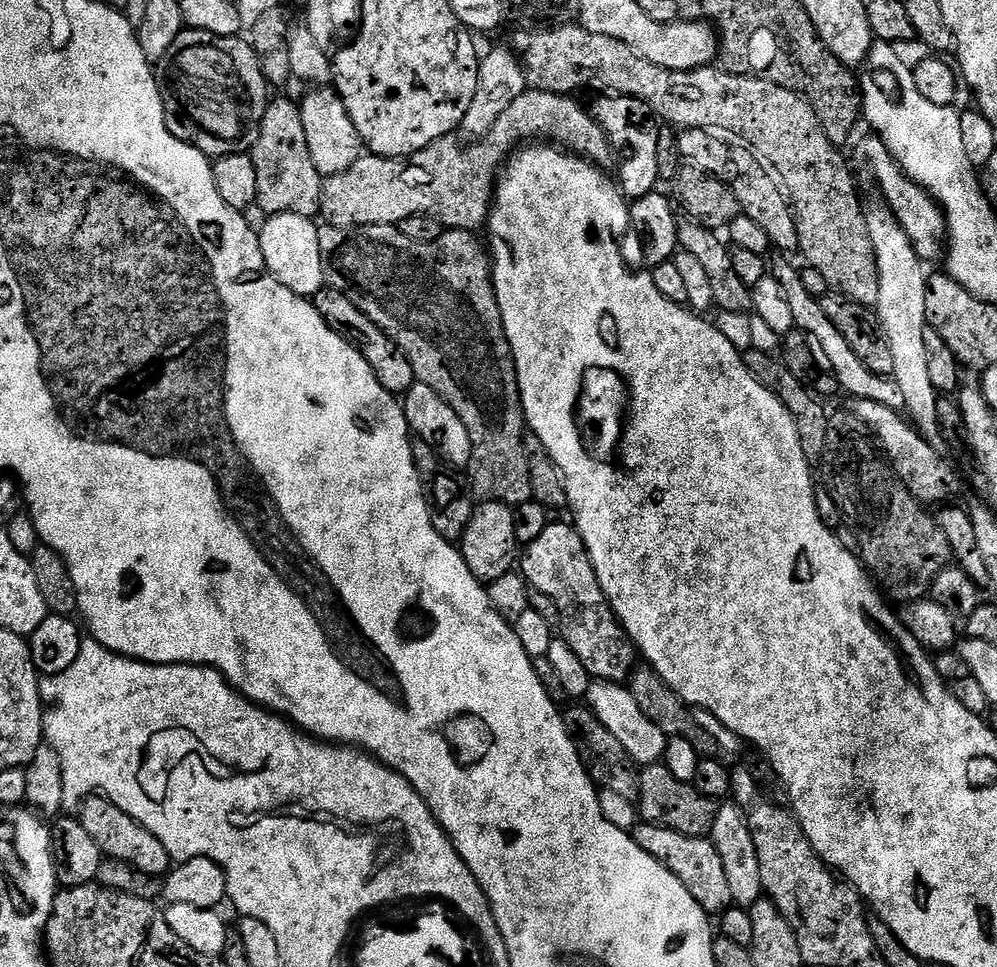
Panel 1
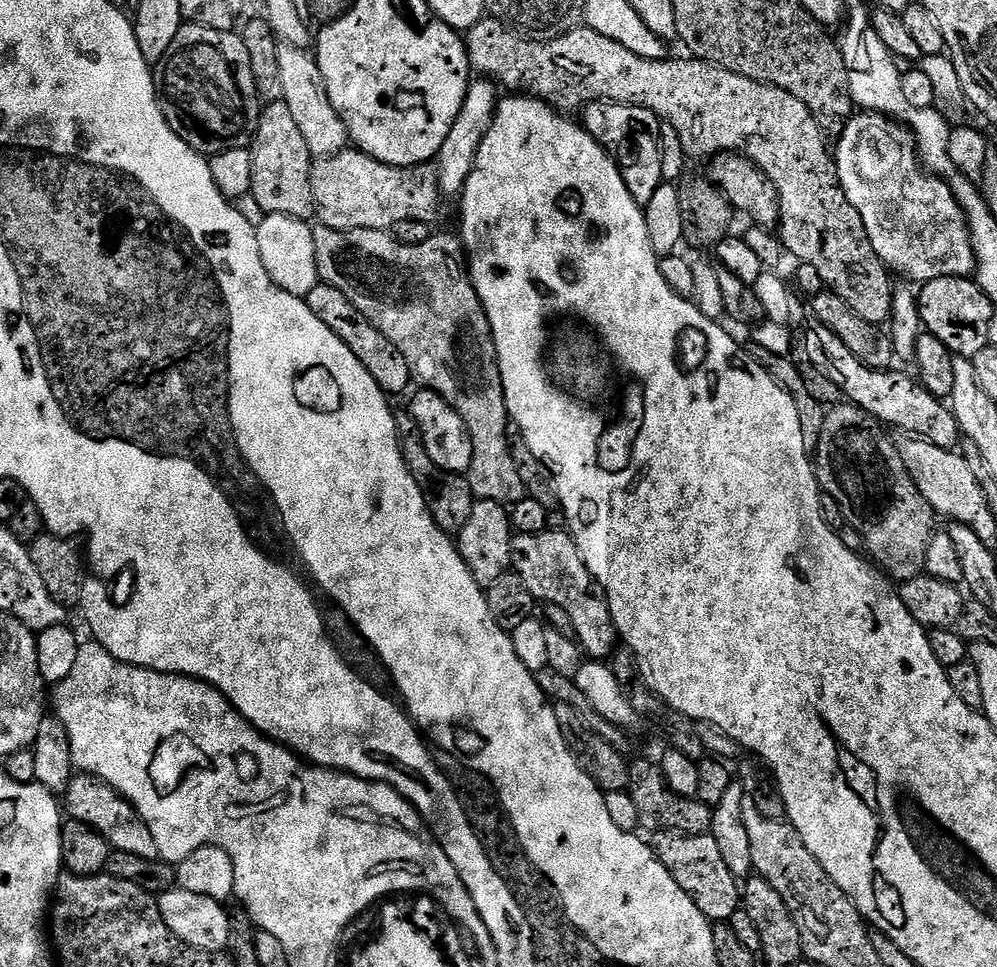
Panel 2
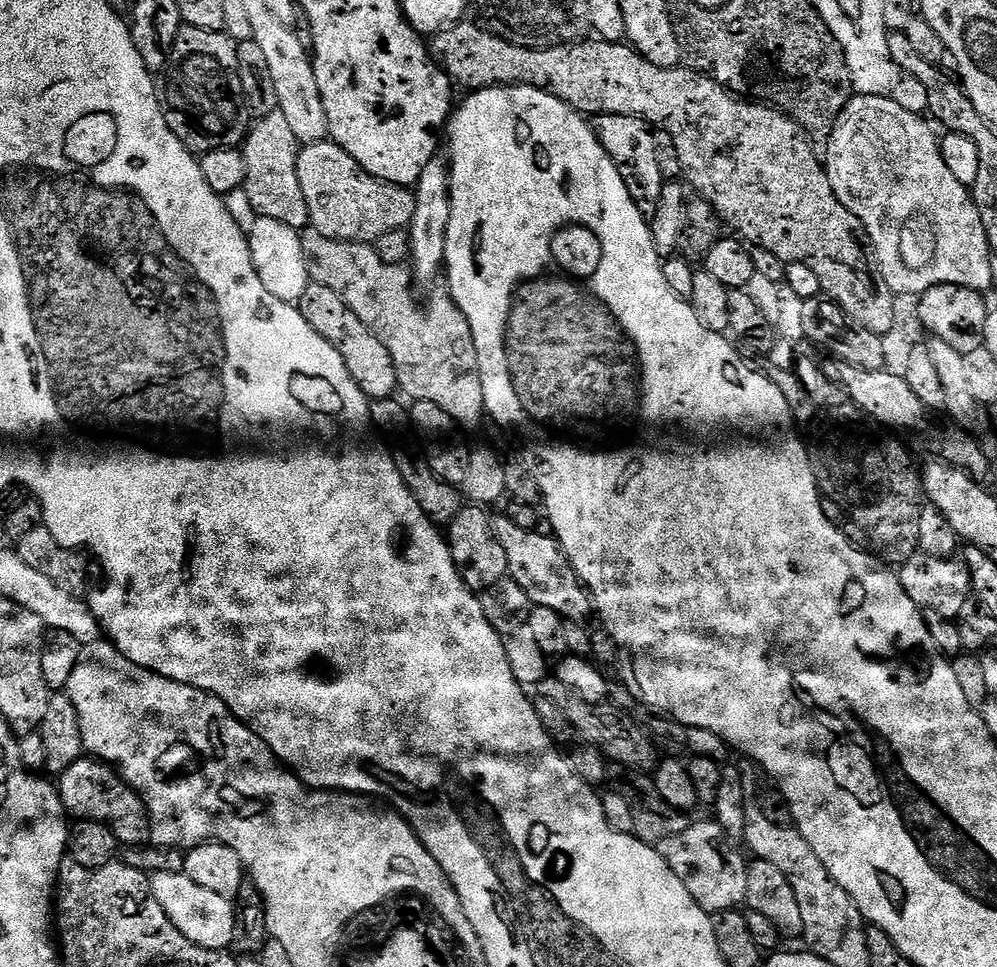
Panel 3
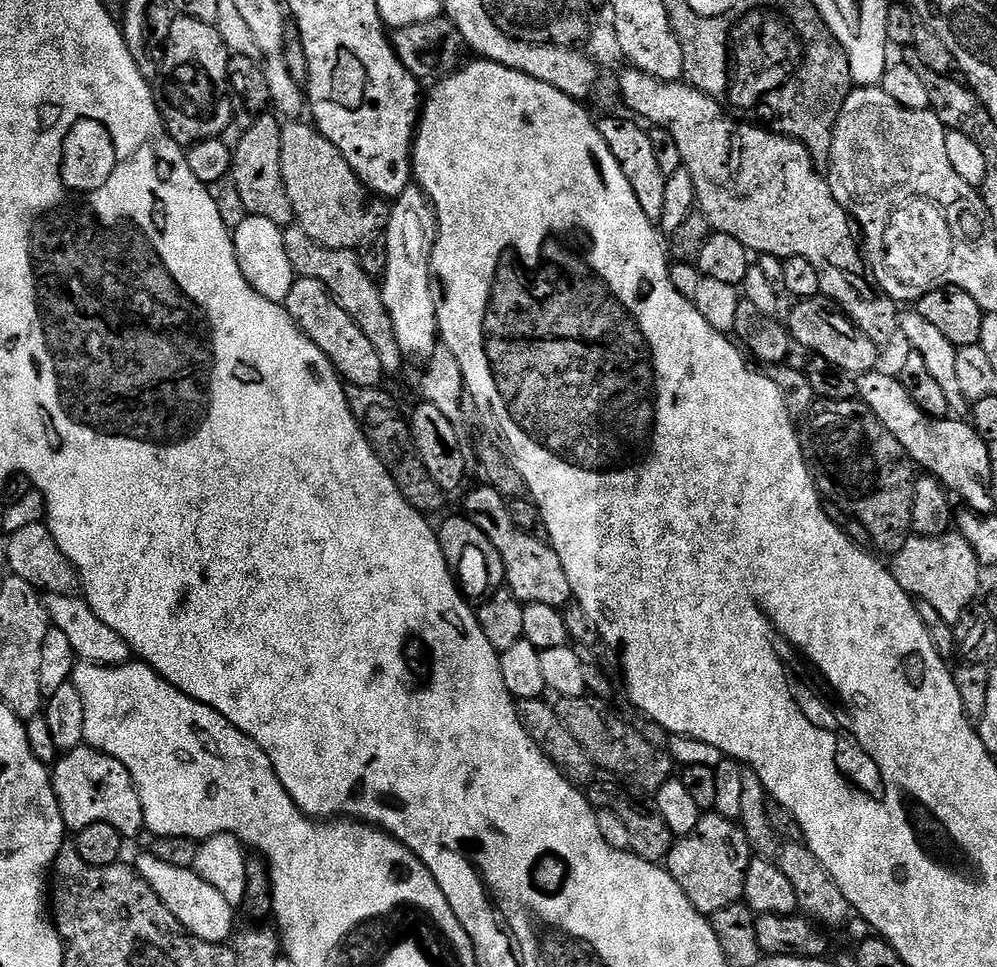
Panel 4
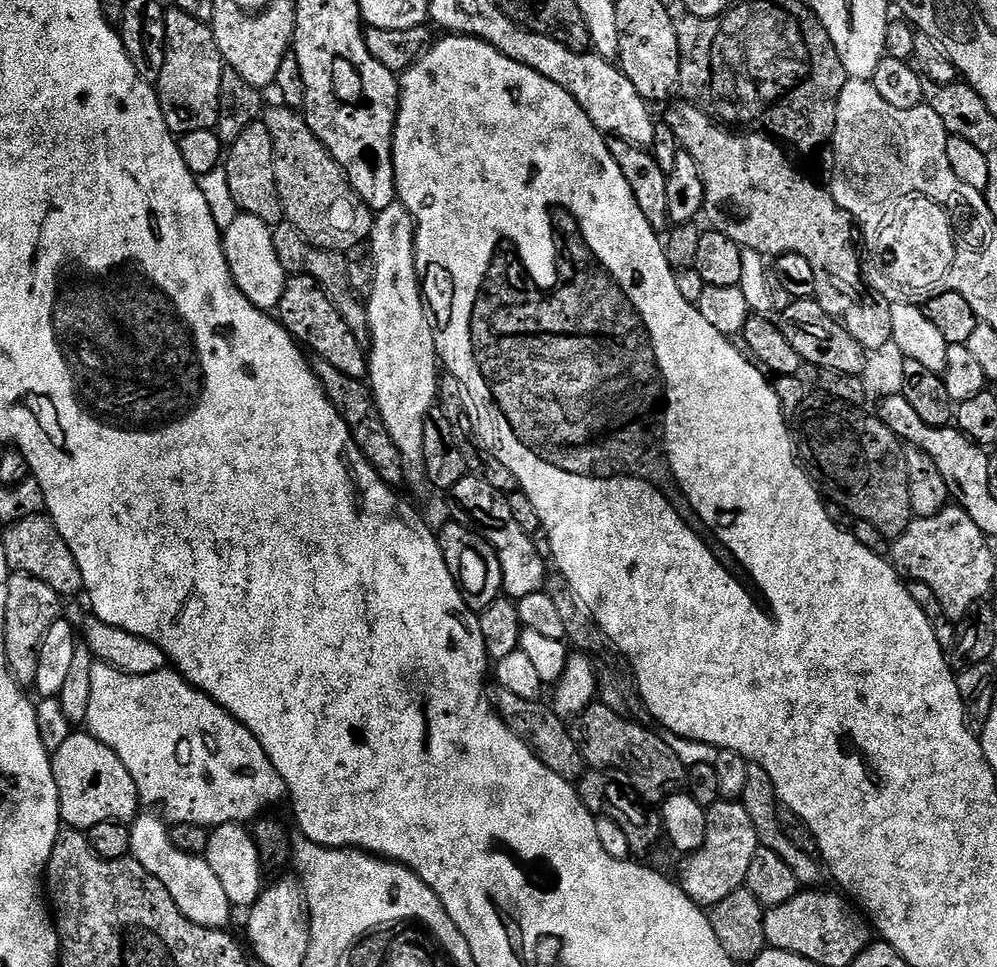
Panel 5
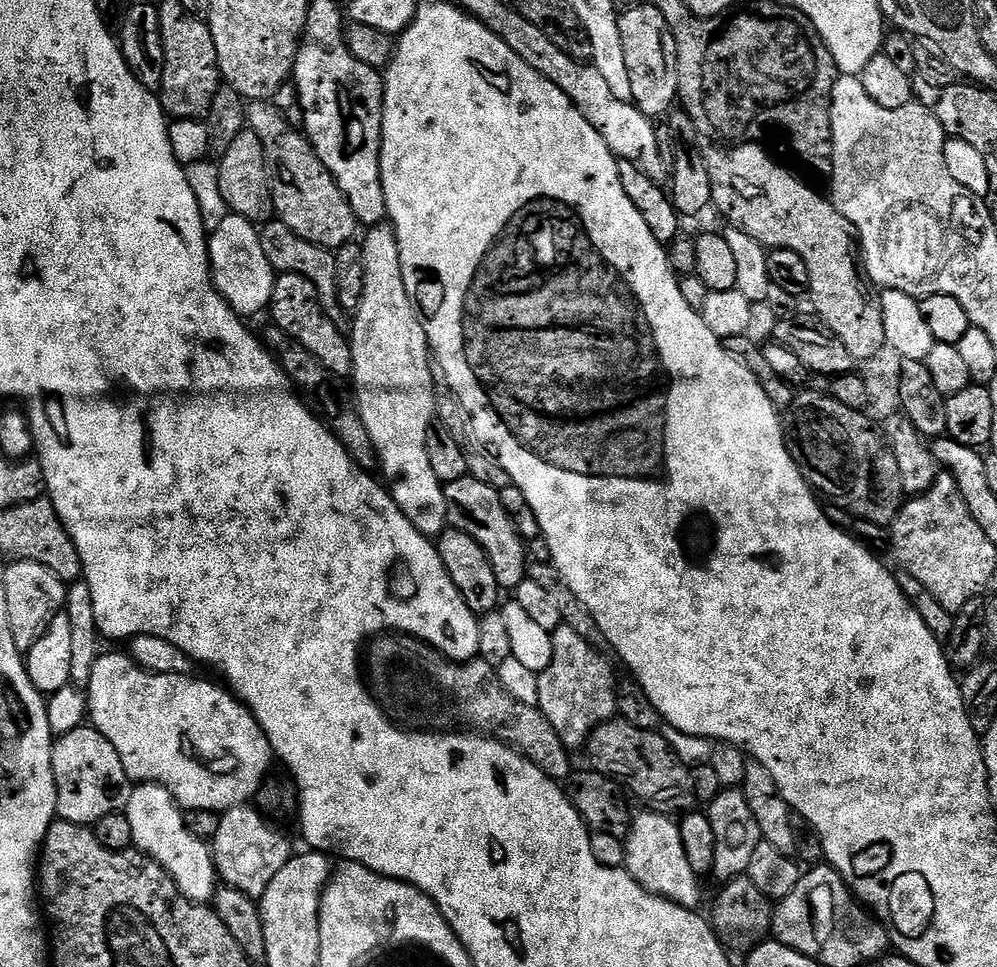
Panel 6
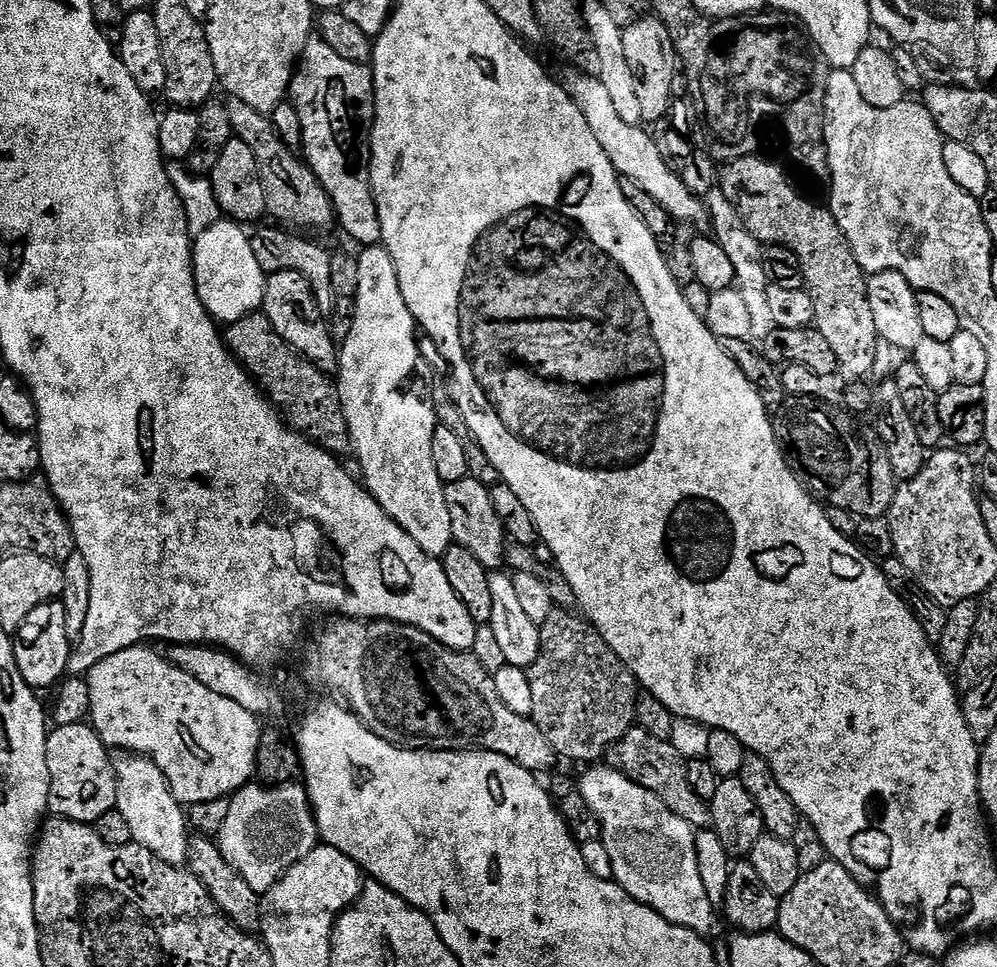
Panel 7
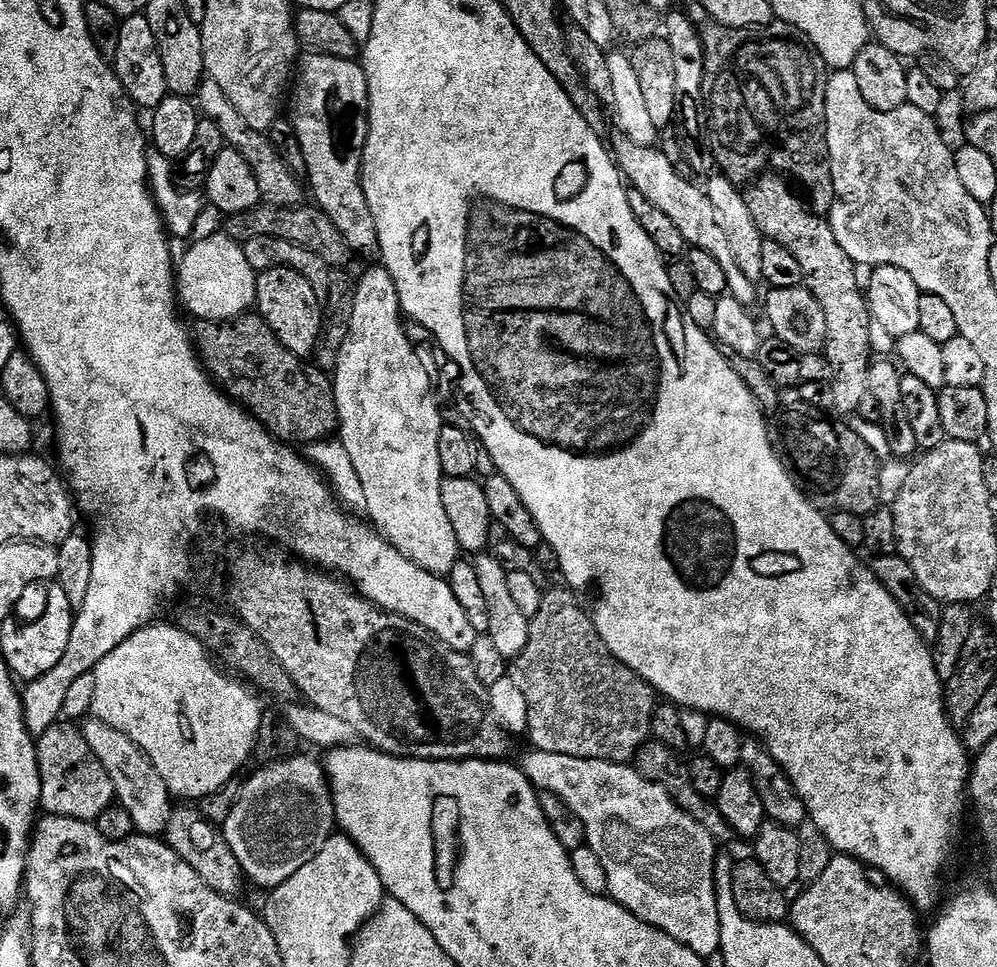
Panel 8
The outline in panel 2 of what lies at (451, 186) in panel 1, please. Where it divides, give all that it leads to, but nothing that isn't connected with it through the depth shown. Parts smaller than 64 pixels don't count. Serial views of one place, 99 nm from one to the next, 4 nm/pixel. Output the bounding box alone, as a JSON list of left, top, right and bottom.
[310,150,442,230]

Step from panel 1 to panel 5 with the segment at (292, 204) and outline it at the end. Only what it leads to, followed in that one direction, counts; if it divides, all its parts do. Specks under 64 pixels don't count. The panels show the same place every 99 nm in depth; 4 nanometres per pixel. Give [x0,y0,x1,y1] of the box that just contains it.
[226,122,285,226]

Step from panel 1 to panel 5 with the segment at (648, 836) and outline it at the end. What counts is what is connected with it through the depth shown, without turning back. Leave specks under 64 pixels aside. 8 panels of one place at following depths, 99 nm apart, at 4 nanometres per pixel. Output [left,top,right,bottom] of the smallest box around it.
[678,799,762,910]

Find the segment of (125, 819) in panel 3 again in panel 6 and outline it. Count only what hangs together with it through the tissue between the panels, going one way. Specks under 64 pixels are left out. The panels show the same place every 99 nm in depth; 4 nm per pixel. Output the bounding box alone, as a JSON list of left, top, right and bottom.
[52,726,130,826]

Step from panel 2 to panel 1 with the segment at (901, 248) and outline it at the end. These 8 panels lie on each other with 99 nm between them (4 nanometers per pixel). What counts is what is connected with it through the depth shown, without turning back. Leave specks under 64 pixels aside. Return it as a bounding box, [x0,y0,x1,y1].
[864,138,949,262]

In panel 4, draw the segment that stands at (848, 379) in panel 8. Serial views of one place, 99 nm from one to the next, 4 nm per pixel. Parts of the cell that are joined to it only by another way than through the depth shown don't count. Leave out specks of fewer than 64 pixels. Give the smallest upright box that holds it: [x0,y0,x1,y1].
[620,67,898,346]

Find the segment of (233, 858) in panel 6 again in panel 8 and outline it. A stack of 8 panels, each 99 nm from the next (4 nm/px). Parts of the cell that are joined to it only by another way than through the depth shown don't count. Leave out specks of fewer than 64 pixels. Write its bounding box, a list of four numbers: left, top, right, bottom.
[222,754,334,890]

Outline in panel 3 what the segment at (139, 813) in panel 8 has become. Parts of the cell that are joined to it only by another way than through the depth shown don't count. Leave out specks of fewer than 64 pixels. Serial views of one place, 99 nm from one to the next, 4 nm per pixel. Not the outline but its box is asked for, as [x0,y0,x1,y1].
[150,871,236,950]

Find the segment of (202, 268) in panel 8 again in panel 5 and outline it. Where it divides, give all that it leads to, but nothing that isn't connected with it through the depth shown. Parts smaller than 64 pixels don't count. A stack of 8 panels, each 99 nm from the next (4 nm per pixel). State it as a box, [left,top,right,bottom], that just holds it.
[222,214,286,313]

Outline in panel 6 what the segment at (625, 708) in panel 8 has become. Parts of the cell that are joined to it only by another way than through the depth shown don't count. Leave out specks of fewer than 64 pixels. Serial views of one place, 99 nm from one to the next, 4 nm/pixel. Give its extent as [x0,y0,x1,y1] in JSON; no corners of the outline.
[538,623,617,750]

